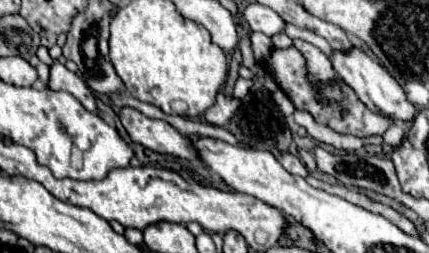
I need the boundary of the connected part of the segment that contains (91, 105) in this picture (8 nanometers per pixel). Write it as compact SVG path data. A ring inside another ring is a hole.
M59 61L51 63L49 65L49 83L47 83L49 89L53 91L67 91L71 93L87 111L95 113L97 107L95 107L95 97L91 93L91 89L85 85L85 81L81 77L77 77L75 73L67 71L65 65L61 65Z

